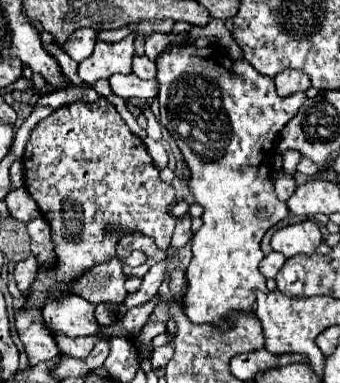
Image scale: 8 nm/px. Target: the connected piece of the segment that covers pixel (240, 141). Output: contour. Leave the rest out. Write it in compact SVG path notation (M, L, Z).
M195 44L167 46L157 56L157 82L161 104L161 124L175 138L187 168L191 170L189 190L195 202L203 208L203 226L193 234L191 248L193 258L187 266L187 292L185 292L185 314L191 322L215 322L219 328L229 328L223 318L233 310L253 310L255 294L253 290L267 290L265 276L259 272L259 262L263 260L261 238L263 234L287 218L287 206L277 198L273 188L273 168L271 160L275 156L275 140L283 126L295 116L295 112L305 102L305 92L291 96L277 96L273 78L263 76L247 64L247 60L233 60L217 46L197 48Z

